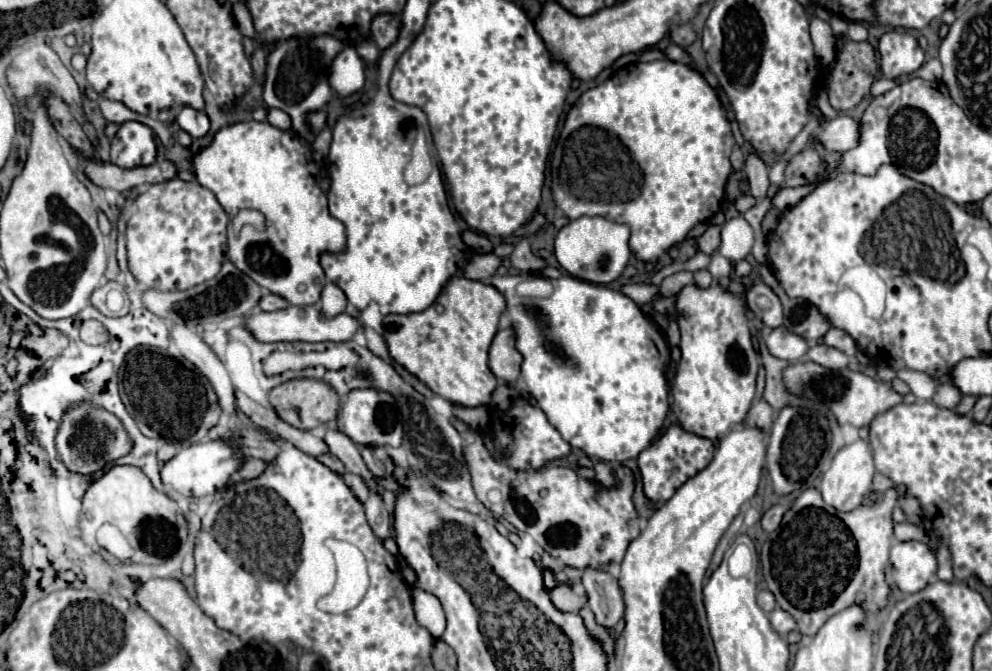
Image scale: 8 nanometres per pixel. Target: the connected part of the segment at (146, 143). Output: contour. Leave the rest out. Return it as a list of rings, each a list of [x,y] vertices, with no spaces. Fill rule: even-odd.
[[[128,121],[122,123],[120,131],[112,139],[110,161],[120,167],[150,165],[156,159],[156,137],[150,127]]]

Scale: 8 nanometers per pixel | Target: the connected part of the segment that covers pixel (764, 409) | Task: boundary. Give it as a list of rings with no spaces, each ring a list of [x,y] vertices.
[[[758,399],[752,403],[752,407],[748,409],[748,425],[752,427],[760,427],[760,429],[768,429],[772,421],[772,407],[768,405],[768,401]]]

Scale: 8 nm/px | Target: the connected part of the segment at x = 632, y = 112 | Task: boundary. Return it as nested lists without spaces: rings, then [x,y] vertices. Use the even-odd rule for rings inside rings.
[[[662,59],[662,61],[650,61],[650,63],[632,63],[620,71],[616,71],[606,83],[588,89],[586,93],[580,95],[580,99],[572,105],[570,113],[566,115],[562,133],[556,141],[554,153],[552,153],[552,195],[554,195],[554,203],[558,209],[564,211],[564,215],[568,219],[578,219],[582,215],[602,215],[610,221],[616,223],[626,223],[632,231],[630,235],[630,249],[632,253],[640,259],[640,261],[656,261],[660,255],[664,255],[672,245],[682,243],[684,237],[688,235],[688,231],[696,225],[702,223],[706,219],[710,219],[722,203],[724,197],[724,187],[728,181],[728,175],[732,171],[730,167],[730,153],[736,145],[730,121],[726,119],[726,111],[722,101],[718,99],[716,91],[704,81],[704,77],[686,63],[676,63],[670,59]]]

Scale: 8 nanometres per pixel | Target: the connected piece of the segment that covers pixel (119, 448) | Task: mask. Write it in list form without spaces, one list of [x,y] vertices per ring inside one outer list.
[[[82,401],[68,411],[64,411],[60,419],[60,427],[56,433],[56,455],[64,463],[64,467],[72,473],[92,477],[96,471],[102,471],[108,463],[116,463],[116,459],[128,455],[134,447],[132,437],[124,429],[122,421],[106,411],[102,405],[92,401]]]

